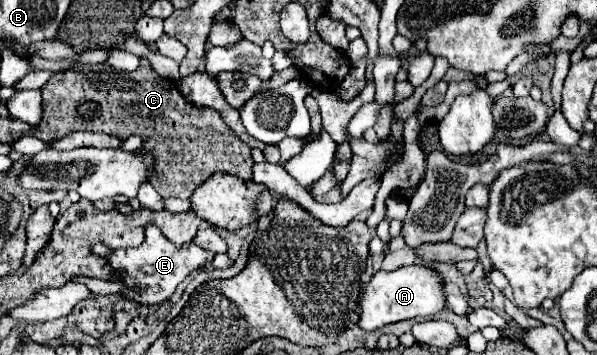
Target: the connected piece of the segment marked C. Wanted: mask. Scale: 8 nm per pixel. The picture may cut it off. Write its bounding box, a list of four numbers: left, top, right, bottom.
[36,58,252,198]

